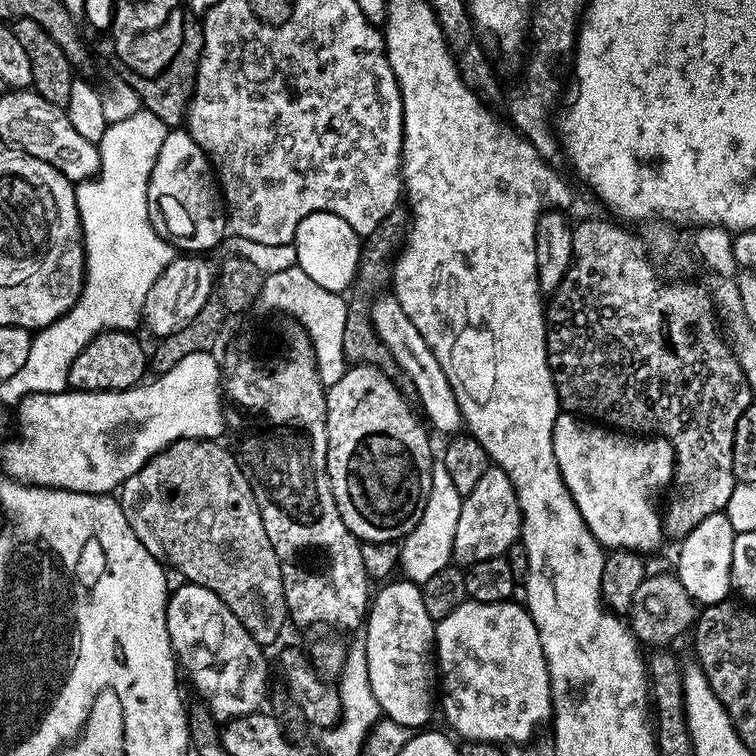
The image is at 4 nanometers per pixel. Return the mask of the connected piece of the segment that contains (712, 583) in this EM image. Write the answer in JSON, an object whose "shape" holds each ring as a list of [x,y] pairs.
{"shape":[[[724,512],[710,514],[710,518],[702,518],[686,539],[679,541],[680,557],[676,560],[674,574],[686,586],[697,605],[707,606],[729,599],[733,591],[731,580],[731,558],[734,551],[736,531],[730,518]]]}

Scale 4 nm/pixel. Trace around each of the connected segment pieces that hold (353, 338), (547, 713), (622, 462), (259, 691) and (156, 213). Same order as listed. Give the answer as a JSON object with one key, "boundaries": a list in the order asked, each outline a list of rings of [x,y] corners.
{"boundaries":[[[[398,206],[389,214],[363,241],[360,249],[360,271],[354,281],[354,287],[347,297],[348,313],[346,314],[346,330],[342,334],[342,350],[344,359],[349,365],[369,364],[393,378],[401,375],[394,354],[378,338],[372,325],[372,301],[381,295],[392,283],[392,264],[394,253],[403,245],[410,223],[410,213],[407,207]]],[[[465,600],[458,610],[446,614],[446,618],[435,621],[436,642],[434,651],[438,665],[438,704],[444,707],[444,716],[448,724],[461,737],[461,741],[481,740],[487,744],[501,746],[523,746],[533,739],[539,724],[547,725],[552,714],[552,687],[550,674],[546,666],[546,654],[542,654],[542,638],[538,638],[538,626],[534,626],[534,618],[528,613],[527,607],[520,602],[505,602],[502,604],[483,604],[477,600]]],[[[566,411],[554,422],[552,441],[558,470],[596,541],[608,550],[654,551],[665,534],[661,509],[652,499],[673,483],[676,451],[671,442],[655,434],[629,435]]],[[[187,582],[181,585],[181,588],[173,587],[168,597],[166,626],[179,667],[183,671],[184,668],[188,671],[193,686],[200,691],[199,699],[207,705],[208,711],[216,718],[245,716],[251,712],[261,711],[265,707],[266,697],[270,692],[268,660],[264,657],[265,649],[252,637],[250,630],[242,626],[234,610],[230,610],[230,606],[226,606],[226,602],[218,598],[218,594],[214,594],[214,590],[206,590],[206,586]]],[[[187,130],[169,131],[148,183],[148,216],[161,236],[184,254],[208,254],[226,236],[226,205],[207,153]]]]}

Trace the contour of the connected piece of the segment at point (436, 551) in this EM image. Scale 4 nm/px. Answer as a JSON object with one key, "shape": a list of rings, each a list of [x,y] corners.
{"shape":[[[442,462],[433,463],[430,474],[430,494],[426,498],[426,510],[422,510],[422,518],[418,518],[418,526],[403,537],[400,544],[399,571],[403,579],[413,584],[422,585],[438,570],[449,567],[453,563],[452,547],[454,546],[454,530],[458,523],[464,497],[458,494],[446,466]]]}

